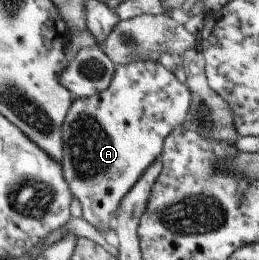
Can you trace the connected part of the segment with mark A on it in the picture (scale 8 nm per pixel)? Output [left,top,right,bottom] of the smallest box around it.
[63,60,193,234]

